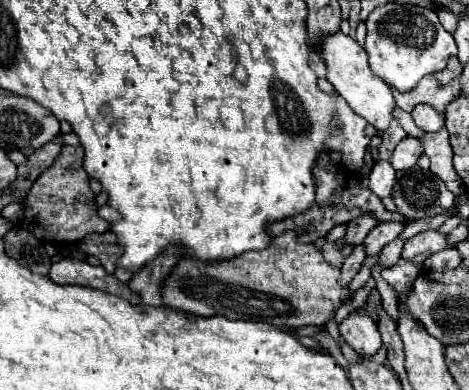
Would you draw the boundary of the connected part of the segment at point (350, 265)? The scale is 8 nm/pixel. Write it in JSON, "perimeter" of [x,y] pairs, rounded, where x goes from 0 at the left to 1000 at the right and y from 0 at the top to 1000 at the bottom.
{"perimeter":[[[772,623],[755,628],[755,644],[746,649],[746,659],[738,659],[738,669],[729,679],[729,721],[738,721],[738,726],[751,721],[751,710],[768,695],[768,685],[776,674],[776,659],[780,659],[776,628]]]}

